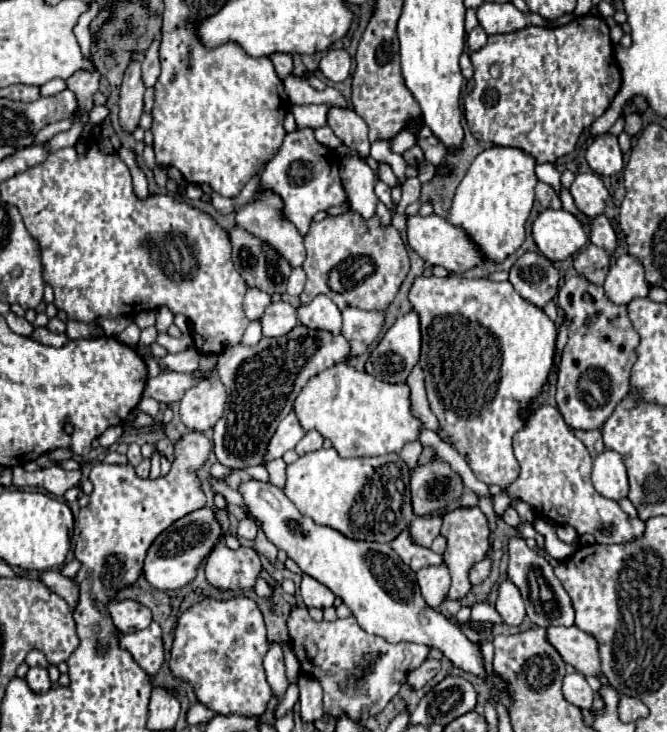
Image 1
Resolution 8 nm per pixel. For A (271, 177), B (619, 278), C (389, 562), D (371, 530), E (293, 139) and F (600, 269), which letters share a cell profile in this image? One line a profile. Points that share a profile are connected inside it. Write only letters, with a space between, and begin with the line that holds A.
A E
B
C
D
F

